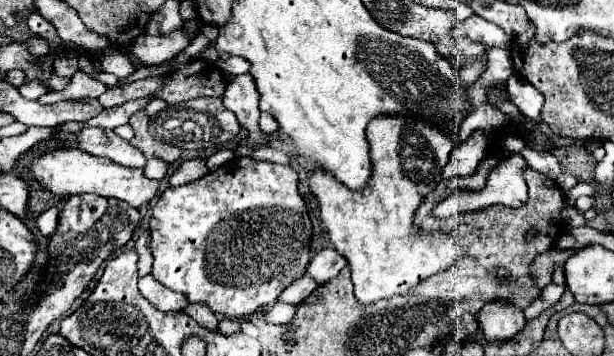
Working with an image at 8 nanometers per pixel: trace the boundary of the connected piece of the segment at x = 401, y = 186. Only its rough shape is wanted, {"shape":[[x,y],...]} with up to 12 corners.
{"shape":[[413,115],[369,121],[363,191],[315,169],[355,297],[403,295],[461,253],[413,235],[455,135]]}

